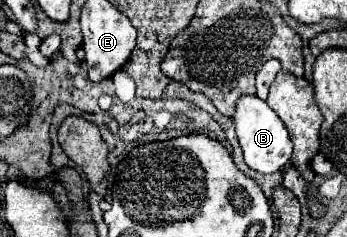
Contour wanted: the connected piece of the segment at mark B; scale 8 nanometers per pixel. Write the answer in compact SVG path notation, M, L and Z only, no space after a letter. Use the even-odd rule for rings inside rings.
M244 95L240 97L234 113L236 123L236 135L240 141L240 147L244 151L244 161L250 169L258 173L276 173L290 165L292 157L292 141L288 137L288 131L280 117L268 107L266 101L258 99L256 95Z

